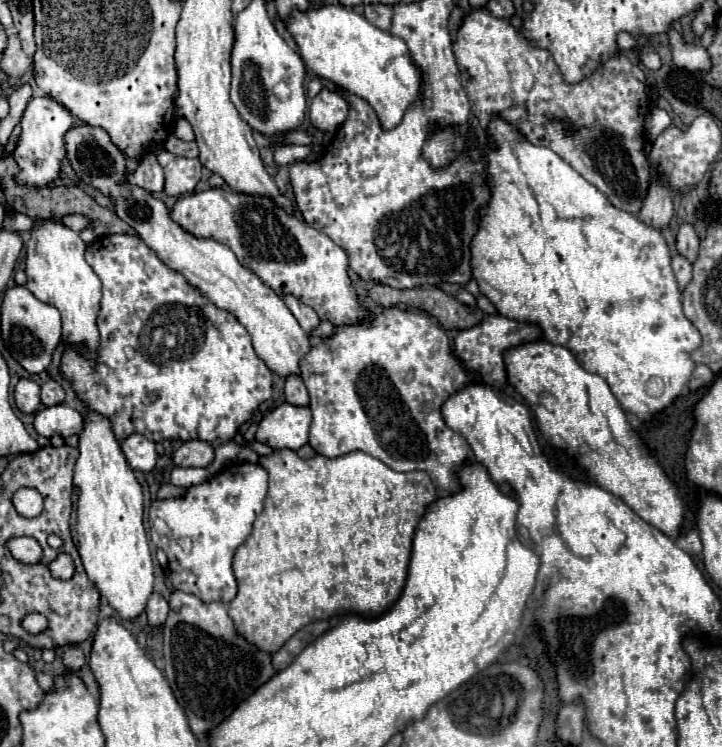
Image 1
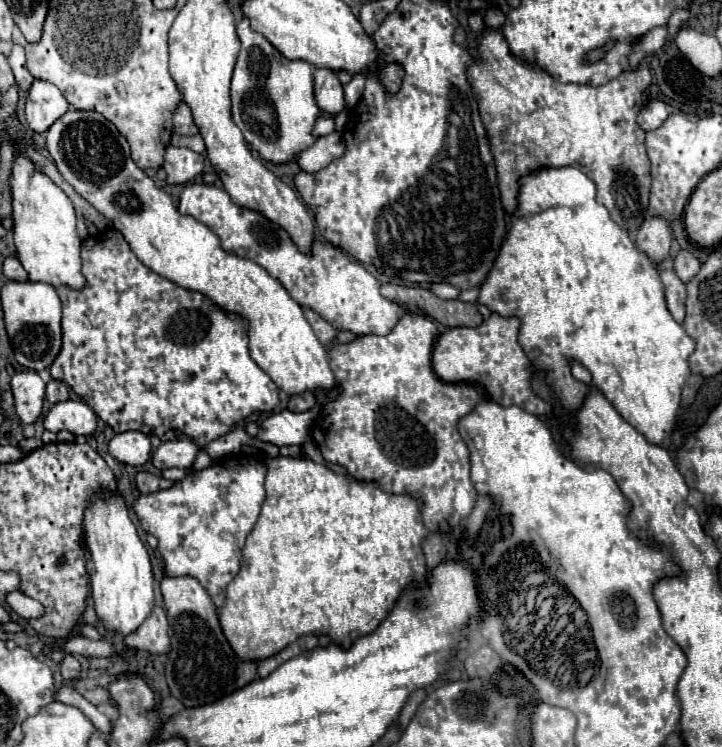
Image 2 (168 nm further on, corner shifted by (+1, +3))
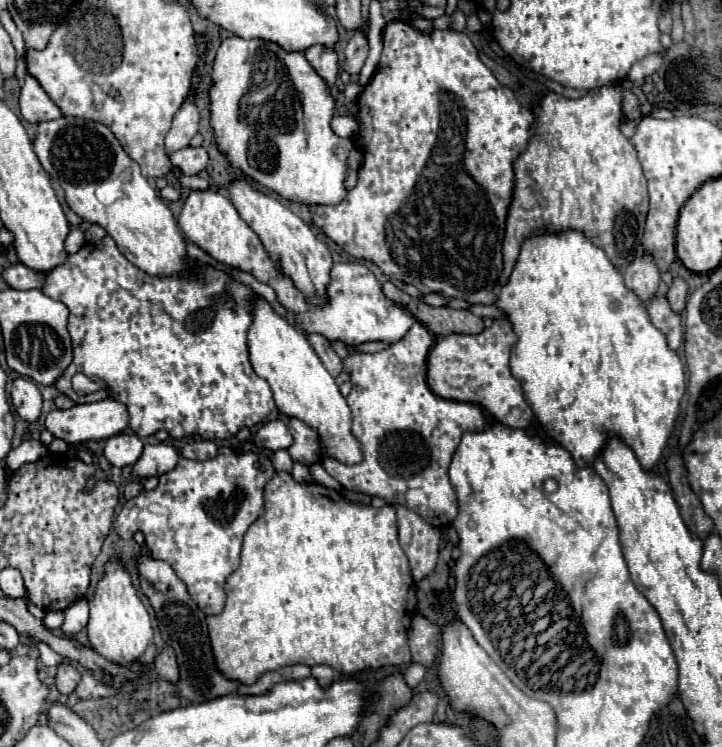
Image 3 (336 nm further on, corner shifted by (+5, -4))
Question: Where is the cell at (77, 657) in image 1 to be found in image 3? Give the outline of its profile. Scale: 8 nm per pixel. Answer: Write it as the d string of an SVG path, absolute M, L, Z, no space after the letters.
M61 662L59 668L57 668L57 678L55 680L57 680L57 690L61 694L69 696L81 680L81 672L77 670L77 666L73 662Z

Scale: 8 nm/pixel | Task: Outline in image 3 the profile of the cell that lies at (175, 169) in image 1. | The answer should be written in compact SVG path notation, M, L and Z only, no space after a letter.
M181 148L169 156L173 168L179 168L185 176L195 176L207 166L207 152L203 148Z

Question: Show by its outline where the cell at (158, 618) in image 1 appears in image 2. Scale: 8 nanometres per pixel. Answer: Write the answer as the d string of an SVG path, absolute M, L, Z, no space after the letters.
M155 607L151 617L133 633L123 639L125 647L135 647L135 649L145 649L149 653L157 655L167 655L171 649L169 635L167 635L167 617L165 611Z

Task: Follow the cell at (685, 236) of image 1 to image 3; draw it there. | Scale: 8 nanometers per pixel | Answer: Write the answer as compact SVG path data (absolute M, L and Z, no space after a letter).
M675 276L673 278L673 284L671 284L669 292L667 292L667 300L669 300L669 304L671 304L671 308L675 312L683 312L685 310L687 294L689 294L689 284L683 278Z

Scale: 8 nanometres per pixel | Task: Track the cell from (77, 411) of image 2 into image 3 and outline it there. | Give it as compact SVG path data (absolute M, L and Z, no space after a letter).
M107 398L101 402L93 402L93 404L79 404L79 406L73 406L69 410L53 410L47 414L45 428L55 438L61 438L67 444L77 446L77 444L87 442L87 440L105 440L105 438L111 438L111 436L123 432L127 428L127 420L129 420L129 416L127 416L125 406Z

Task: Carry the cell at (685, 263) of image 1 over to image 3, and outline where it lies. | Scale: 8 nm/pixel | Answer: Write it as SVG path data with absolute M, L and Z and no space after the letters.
M655 296L647 302L647 310L649 316L653 320L653 324L667 336L667 342L673 350L679 348L679 344L683 342L683 326L681 326L681 314L671 310L669 302L665 296Z

